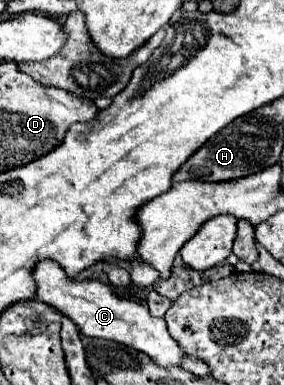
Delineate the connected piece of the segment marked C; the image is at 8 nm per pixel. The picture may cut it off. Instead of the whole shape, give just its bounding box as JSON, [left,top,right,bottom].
[33,260,187,368]

